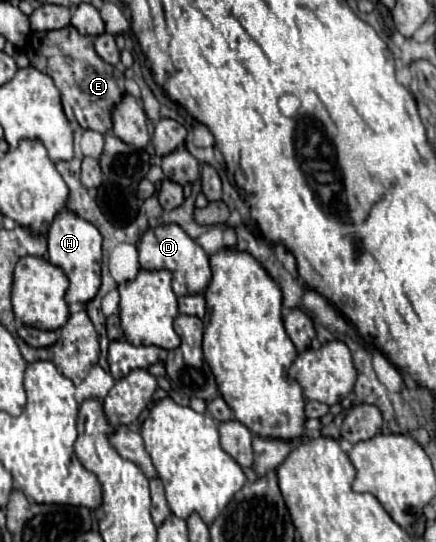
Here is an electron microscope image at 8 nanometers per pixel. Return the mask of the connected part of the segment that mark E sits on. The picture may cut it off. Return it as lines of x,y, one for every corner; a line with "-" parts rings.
71,25
47,33
31,33
25,53
35,69
47,73
55,81
63,103
71,105
73,115
83,129
99,133
111,131
111,113
125,95
125,75
97,55
89,35
81,35

